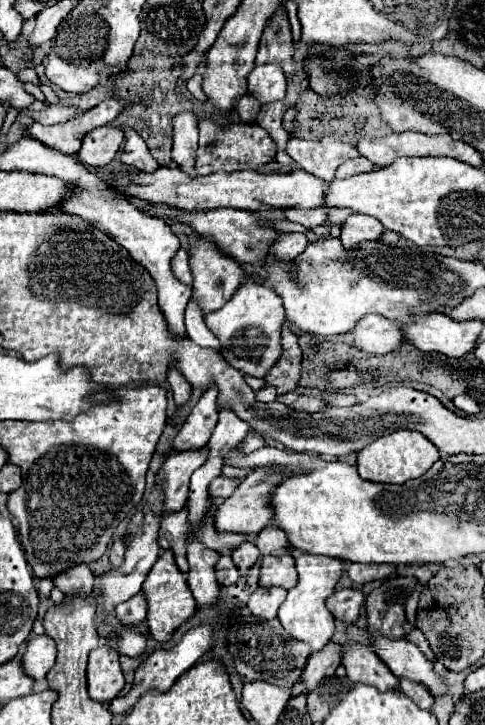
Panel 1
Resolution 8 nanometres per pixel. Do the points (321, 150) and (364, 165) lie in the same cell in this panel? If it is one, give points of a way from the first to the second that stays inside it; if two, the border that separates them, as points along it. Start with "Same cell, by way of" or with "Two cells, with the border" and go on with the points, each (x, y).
Two cells, with the border (335, 178), (337, 168), (339, 168), (339, 166), (341, 166), (343, 162), (359, 157), (360, 155)

